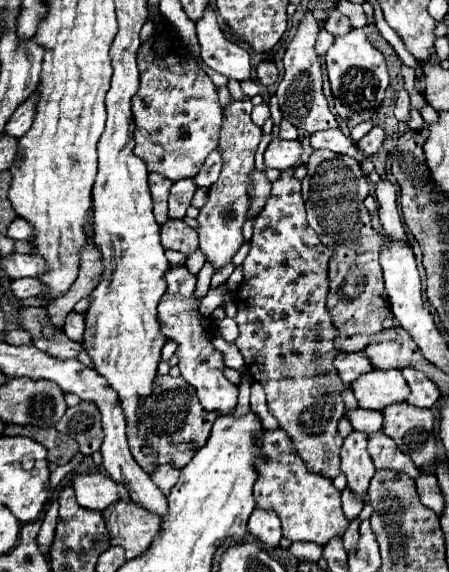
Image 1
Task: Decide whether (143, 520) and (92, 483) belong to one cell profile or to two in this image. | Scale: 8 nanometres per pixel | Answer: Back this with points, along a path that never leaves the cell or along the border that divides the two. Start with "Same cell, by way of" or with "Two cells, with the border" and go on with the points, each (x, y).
Two cells, with the border (101, 511), (108, 508), (108, 506), (114, 505), (116, 502), (129, 499)

